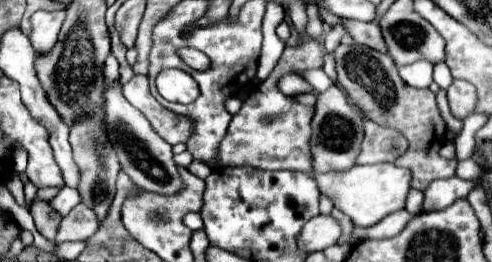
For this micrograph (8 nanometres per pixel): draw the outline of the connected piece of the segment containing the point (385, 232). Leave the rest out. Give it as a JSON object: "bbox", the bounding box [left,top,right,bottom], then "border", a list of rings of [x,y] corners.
{"bbox":[352,209,416,241],"border":[[[406,209],[398,211],[398,213],[392,213],[390,217],[384,217],[378,225],[372,225],[370,229],[362,229],[362,227],[356,227],[352,237],[354,241],[362,241],[362,239],[384,239],[384,237],[394,237],[400,233],[400,229],[412,219],[416,217],[414,213],[408,213]]]}

